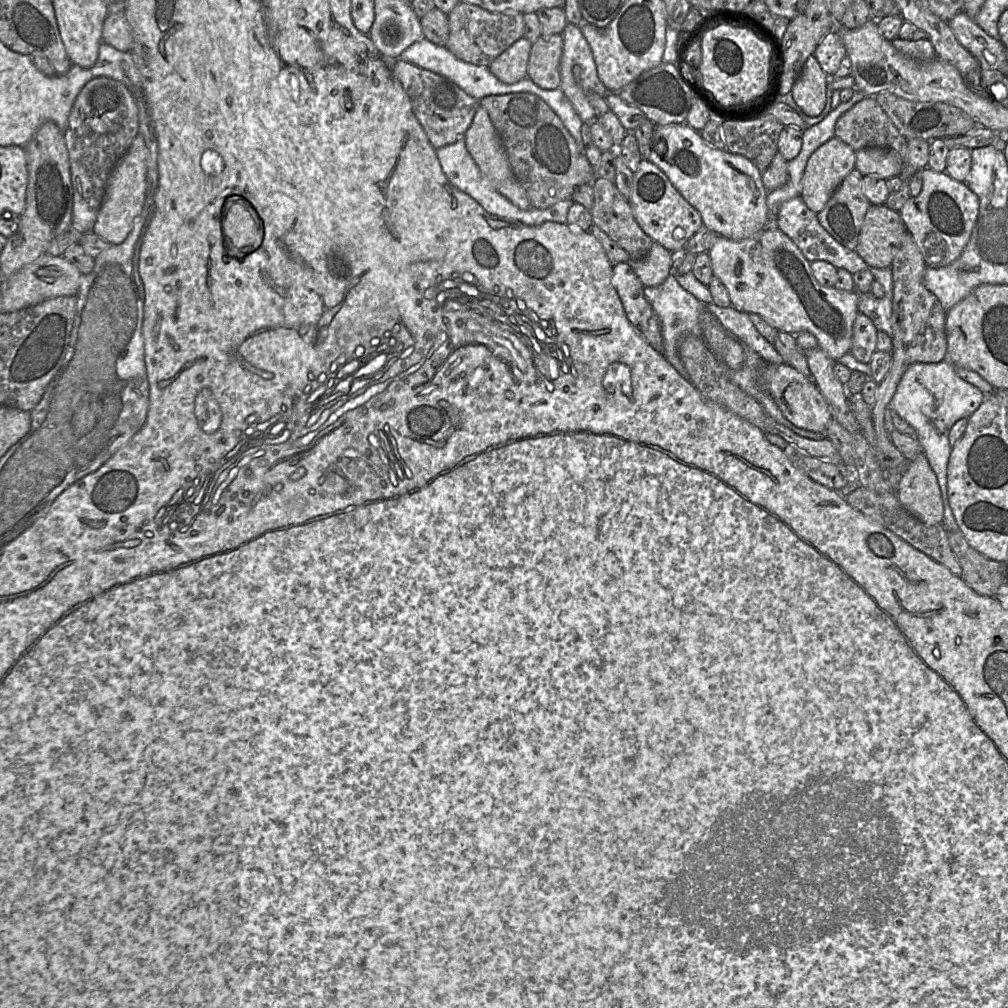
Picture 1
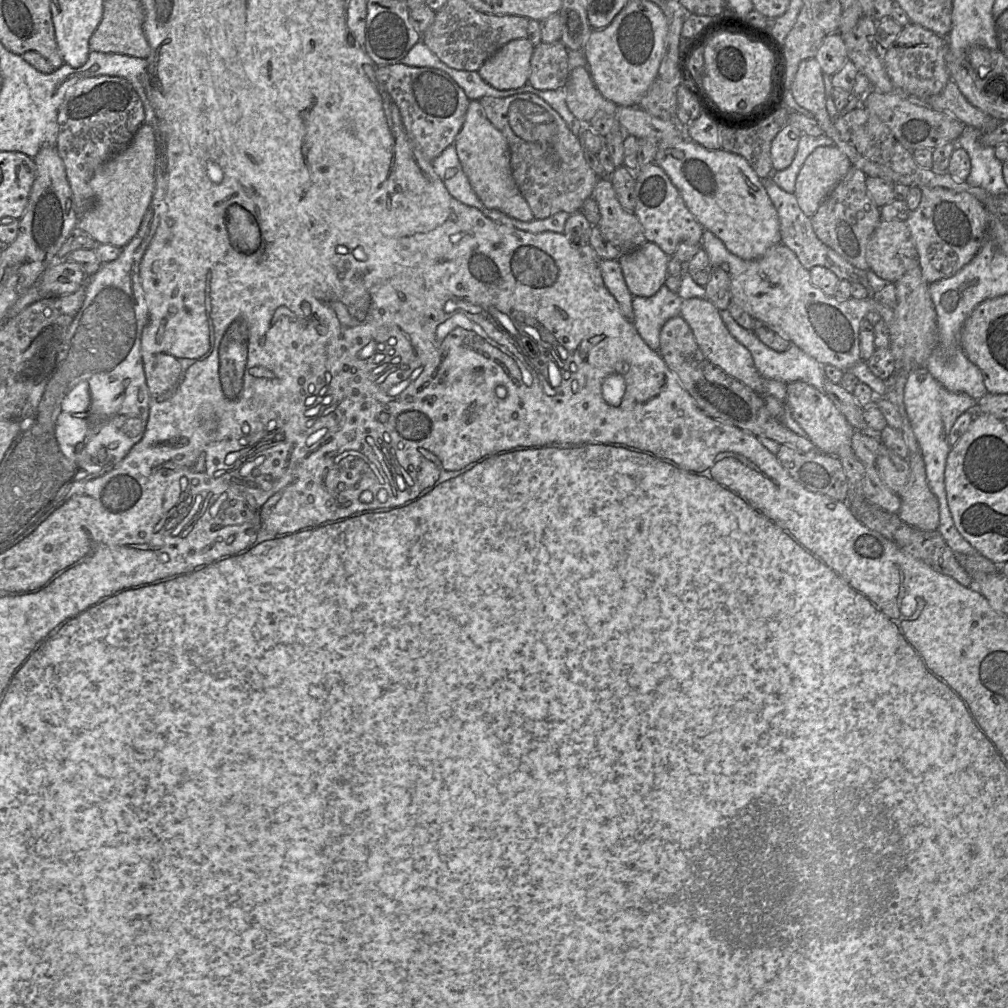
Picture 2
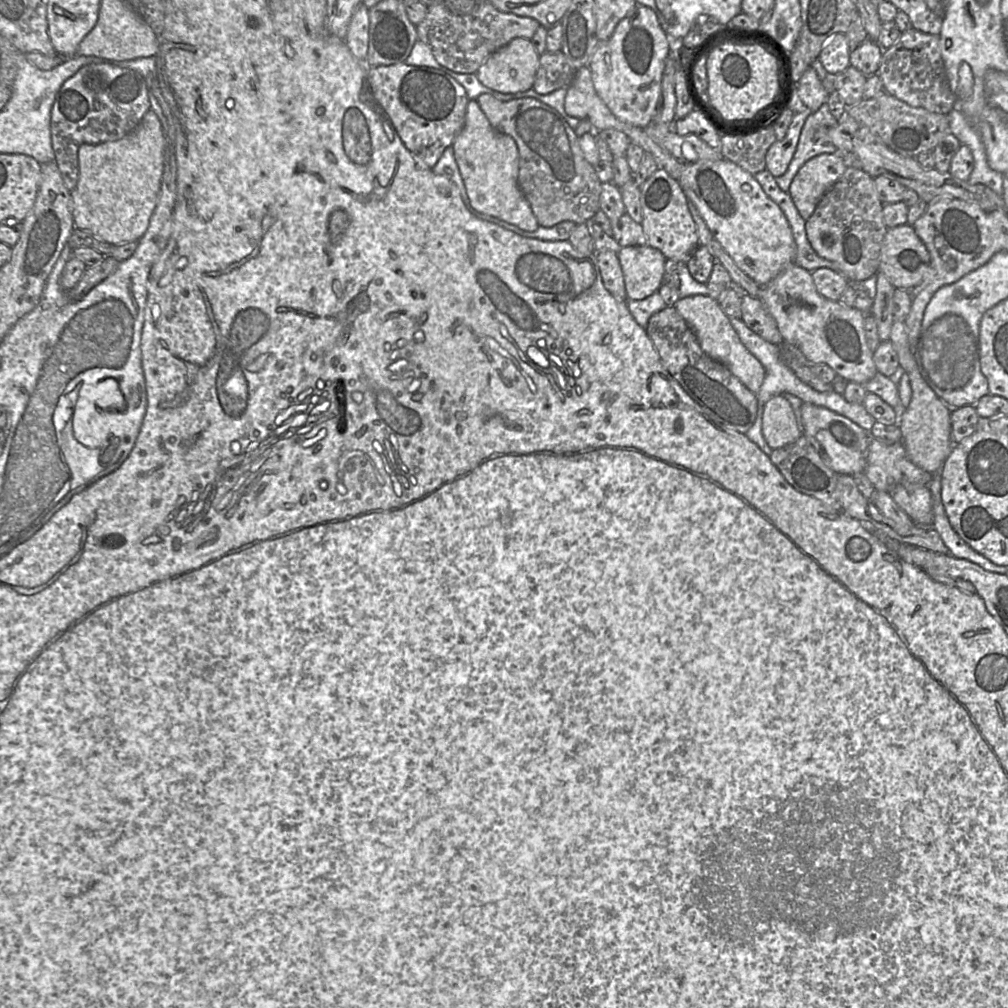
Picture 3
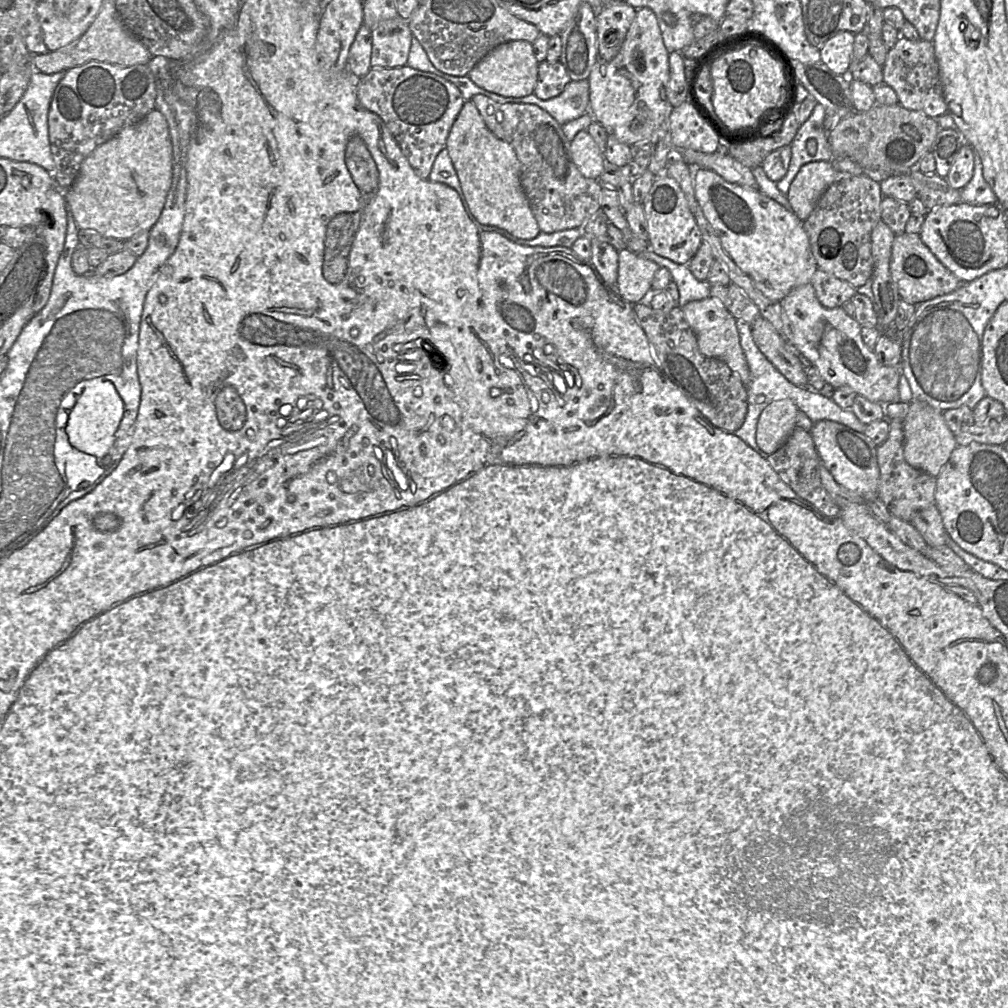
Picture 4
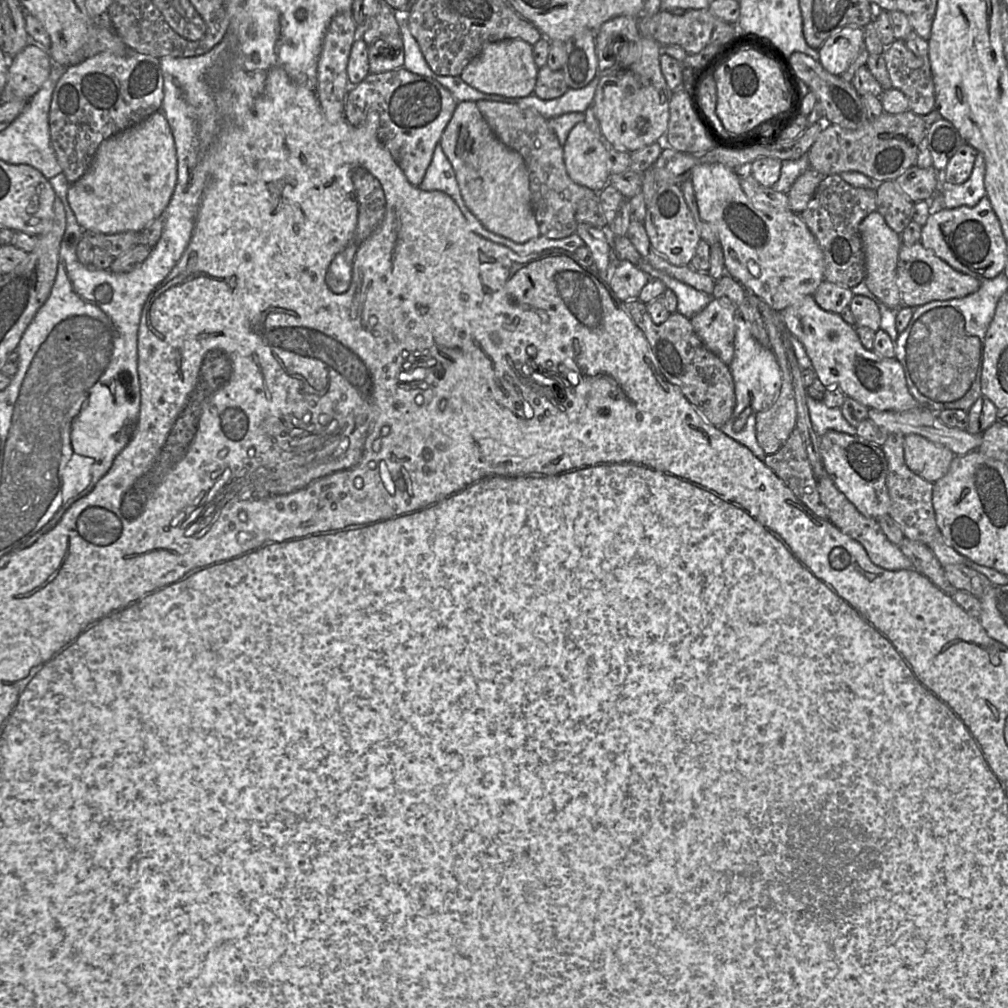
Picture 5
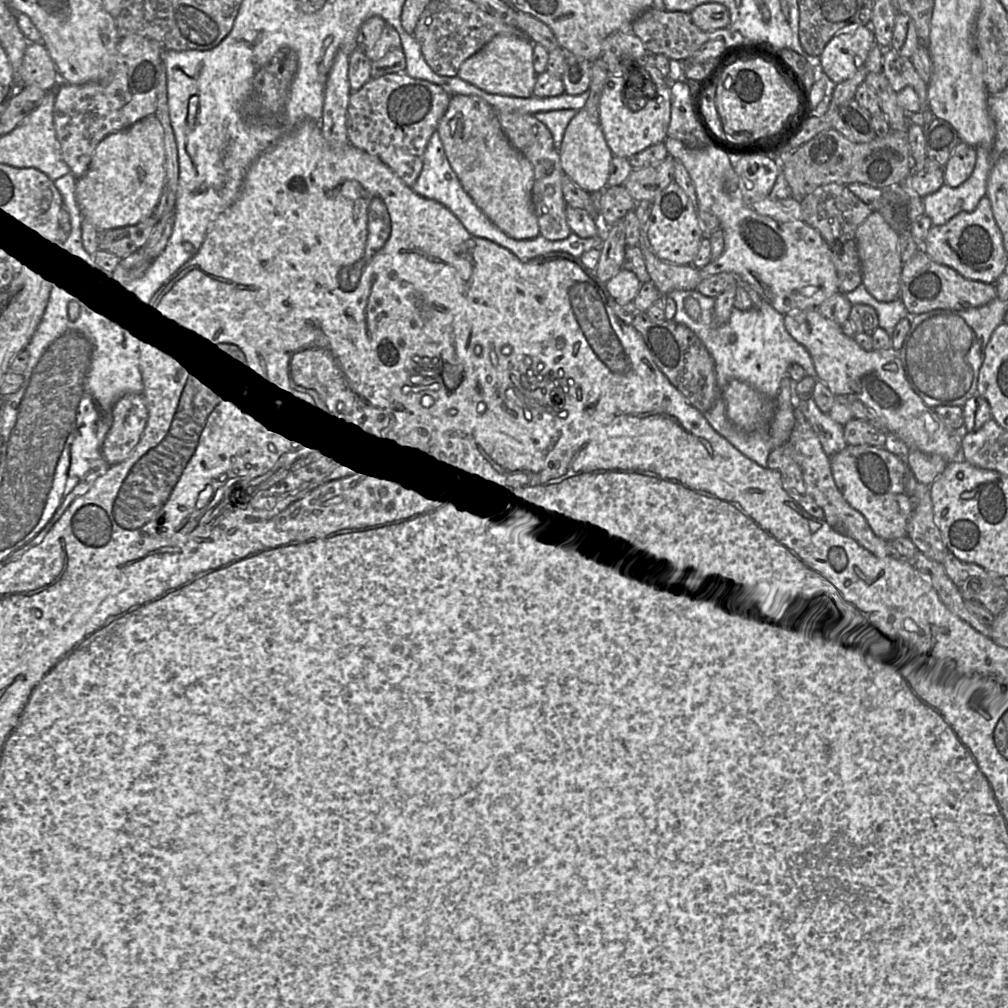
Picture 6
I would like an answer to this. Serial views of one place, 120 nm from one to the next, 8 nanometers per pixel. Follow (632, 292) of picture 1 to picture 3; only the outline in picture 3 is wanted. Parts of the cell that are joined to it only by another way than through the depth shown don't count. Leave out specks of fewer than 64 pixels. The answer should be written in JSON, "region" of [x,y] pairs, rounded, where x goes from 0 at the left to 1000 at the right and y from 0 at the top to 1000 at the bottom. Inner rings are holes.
{"region":[[[606,248],[593,249],[590,251],[590,257],[599,285],[612,297],[621,299],[623,296],[612,251]]]}

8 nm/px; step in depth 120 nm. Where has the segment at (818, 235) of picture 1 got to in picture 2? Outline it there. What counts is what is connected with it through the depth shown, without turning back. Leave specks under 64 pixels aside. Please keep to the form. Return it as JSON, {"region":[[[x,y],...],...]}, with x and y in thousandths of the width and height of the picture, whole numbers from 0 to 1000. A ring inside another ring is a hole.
{"region":[[[765,176],[756,178],[756,184],[772,212],[775,241],[789,251],[797,265],[801,268],[808,264],[818,265],[825,269],[833,278],[856,283],[861,290],[861,294],[866,294],[866,289],[860,279],[859,269],[847,265],[812,237],[806,226],[804,216],[794,207],[789,193],[776,188],[767,181]]]}

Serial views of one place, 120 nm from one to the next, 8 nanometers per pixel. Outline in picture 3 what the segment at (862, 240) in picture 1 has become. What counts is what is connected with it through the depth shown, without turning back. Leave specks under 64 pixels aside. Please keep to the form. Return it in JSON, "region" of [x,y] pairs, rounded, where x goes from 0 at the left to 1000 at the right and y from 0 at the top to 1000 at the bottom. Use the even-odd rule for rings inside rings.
{"region":[[[901,221],[881,226],[875,240],[872,270],[888,285],[905,289],[923,264],[923,252]]]}

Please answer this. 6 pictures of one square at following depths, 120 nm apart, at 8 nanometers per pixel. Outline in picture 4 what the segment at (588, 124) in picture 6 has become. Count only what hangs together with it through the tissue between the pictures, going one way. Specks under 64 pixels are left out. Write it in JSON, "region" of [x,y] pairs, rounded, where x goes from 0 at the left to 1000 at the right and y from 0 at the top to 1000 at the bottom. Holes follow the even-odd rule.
{"region":[[[582,129],[574,130],[565,142],[569,163],[584,178],[593,179],[599,168],[599,154]]]}

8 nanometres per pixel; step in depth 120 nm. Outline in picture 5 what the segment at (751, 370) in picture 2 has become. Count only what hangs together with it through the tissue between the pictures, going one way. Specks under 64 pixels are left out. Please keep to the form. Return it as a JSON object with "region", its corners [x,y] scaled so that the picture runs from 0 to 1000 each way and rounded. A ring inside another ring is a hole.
{"region":[[[707,296],[685,319],[699,344],[721,363],[728,353],[730,306],[721,297]]]}

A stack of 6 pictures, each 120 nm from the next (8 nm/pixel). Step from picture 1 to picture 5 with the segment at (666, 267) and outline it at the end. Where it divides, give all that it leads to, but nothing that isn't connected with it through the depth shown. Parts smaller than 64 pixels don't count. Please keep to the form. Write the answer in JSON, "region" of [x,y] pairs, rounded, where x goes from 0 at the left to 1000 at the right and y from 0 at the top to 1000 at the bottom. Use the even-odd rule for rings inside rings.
{"region":[[[622,258],[609,260],[602,283],[613,300],[633,298],[637,286],[645,278],[644,272]]]}

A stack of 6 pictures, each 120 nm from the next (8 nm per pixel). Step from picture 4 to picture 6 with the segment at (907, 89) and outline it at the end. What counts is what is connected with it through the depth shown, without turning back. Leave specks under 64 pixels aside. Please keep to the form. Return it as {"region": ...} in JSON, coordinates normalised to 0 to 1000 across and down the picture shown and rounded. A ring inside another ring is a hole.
{"region":[[[877,48],[875,72],[881,78],[888,91],[899,85],[904,85],[911,94],[913,110],[922,108],[920,88],[921,83],[915,79],[908,69],[903,58],[891,54],[886,48]]]}

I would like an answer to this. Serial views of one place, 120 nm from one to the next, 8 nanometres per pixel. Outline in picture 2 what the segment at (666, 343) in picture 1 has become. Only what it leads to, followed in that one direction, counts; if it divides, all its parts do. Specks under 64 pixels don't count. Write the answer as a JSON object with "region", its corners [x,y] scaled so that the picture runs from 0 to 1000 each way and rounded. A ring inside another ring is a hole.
{"region":[[[660,282],[646,295],[628,294],[628,321],[647,347],[654,349],[656,325],[664,316],[675,313],[678,299]]]}

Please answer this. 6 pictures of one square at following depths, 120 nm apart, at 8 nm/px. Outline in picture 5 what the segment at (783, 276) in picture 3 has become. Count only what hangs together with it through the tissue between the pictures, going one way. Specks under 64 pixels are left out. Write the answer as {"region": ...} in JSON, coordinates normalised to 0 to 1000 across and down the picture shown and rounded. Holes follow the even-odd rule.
{"region":[[[800,293],[776,309],[779,323],[798,343],[811,375],[819,385],[831,385],[862,406],[894,409],[914,403],[903,391],[894,360],[887,355],[877,355],[855,342],[847,323],[839,320],[833,312],[815,307],[807,293]]]}

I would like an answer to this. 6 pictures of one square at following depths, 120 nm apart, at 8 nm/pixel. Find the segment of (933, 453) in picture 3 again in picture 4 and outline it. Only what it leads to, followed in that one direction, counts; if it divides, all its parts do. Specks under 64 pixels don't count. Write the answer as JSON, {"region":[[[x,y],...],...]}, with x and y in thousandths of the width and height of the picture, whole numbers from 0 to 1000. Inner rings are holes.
{"region":[[[905,397],[902,401],[902,408],[896,419],[897,454],[906,464],[930,473],[949,442],[947,432],[938,419],[936,408],[910,397]]]}

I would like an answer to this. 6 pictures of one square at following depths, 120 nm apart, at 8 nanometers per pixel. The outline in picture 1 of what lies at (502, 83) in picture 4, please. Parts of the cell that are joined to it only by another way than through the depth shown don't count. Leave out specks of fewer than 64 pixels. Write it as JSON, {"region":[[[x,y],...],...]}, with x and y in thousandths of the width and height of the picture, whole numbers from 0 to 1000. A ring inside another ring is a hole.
{"region":[[[518,37],[497,53],[484,66],[501,83],[510,83],[524,76],[523,65],[528,43]]]}

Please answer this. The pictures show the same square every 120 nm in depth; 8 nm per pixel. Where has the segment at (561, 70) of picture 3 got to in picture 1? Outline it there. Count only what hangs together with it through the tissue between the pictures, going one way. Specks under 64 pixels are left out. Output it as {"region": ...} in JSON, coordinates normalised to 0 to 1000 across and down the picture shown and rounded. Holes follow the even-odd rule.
{"region":[[[559,35],[537,36],[528,44],[523,65],[524,76],[536,87],[549,89],[556,86],[556,60]]]}

